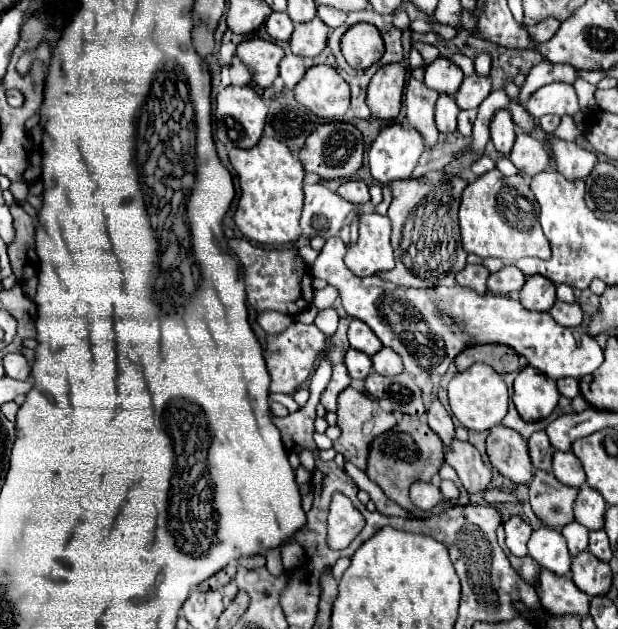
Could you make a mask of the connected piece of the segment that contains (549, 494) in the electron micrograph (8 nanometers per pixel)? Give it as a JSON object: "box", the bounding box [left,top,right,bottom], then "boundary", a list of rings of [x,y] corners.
{"box":[530,471,576,529],"boundary":[[[534,471],[534,479],[530,483],[530,505],[542,523],[554,529],[572,523],[572,505],[576,495],[576,487],[562,485],[552,473]]]}

